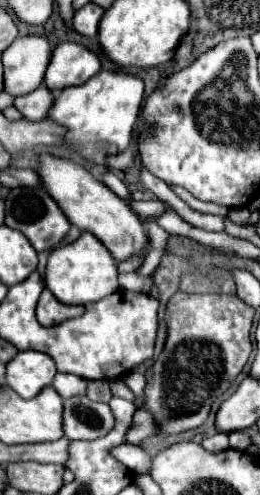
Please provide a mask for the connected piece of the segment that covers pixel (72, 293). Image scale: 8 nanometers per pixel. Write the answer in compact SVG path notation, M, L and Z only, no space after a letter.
M81 233L81 237L71 245L51 251L45 267L45 285L65 305L87 305L101 301L119 289L117 263L99 239L95 239L91 233Z

